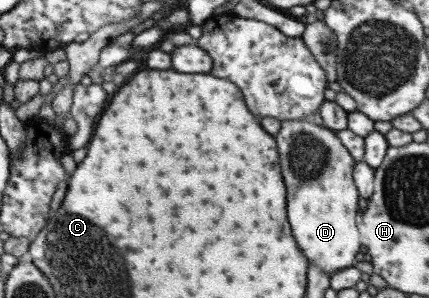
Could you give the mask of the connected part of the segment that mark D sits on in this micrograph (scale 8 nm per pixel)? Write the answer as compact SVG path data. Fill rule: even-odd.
M312 120L282 121L282 128L276 136L282 176L288 190L288 220L292 226L292 234L304 252L304 256L318 264L331 276L346 267L354 267L356 254L364 243L361 240L357 221L360 217L358 208L358 189L353 179L355 160L349 150L342 144L335 131L320 126Z

